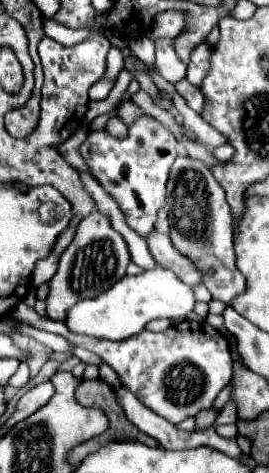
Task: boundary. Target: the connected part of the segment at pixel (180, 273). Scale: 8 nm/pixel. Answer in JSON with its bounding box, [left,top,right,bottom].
[147,230,201,286]

